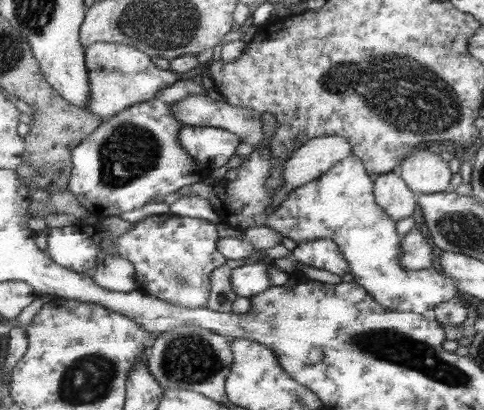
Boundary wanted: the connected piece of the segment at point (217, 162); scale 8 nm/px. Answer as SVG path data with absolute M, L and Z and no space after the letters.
M184 125L179 132L182 145L191 154L191 157L206 171L225 166L241 144L237 134L211 126Z

